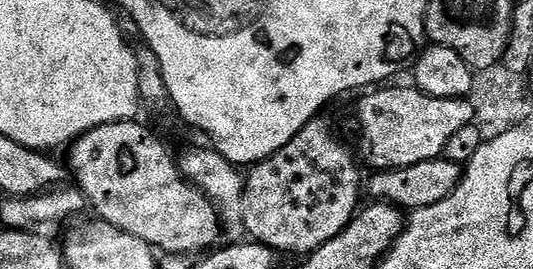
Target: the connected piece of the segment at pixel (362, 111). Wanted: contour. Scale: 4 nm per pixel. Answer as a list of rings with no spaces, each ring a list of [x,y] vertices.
[[[395,85],[364,94],[367,96],[355,111],[355,123],[359,126],[358,150],[362,162],[366,166],[368,163],[375,171],[396,171],[409,165],[421,165],[421,161],[438,159],[445,144],[459,130],[465,129],[465,125],[475,122],[474,105],[470,98],[433,97],[411,85],[391,86]]]

